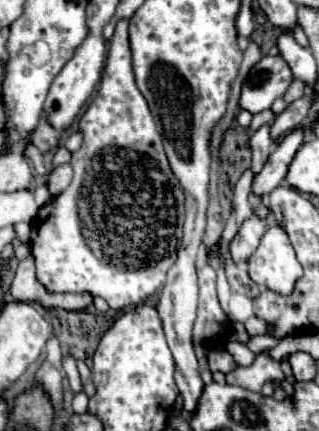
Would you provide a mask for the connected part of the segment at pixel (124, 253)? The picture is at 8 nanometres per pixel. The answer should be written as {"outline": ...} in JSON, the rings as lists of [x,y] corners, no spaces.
{"outline":[[[120,19],[116,23],[114,37],[108,43],[108,59],[100,89],[80,119],[84,143],[70,159],[74,179],[58,199],[54,197],[50,205],[40,209],[30,235],[30,249],[34,249],[32,255],[36,259],[36,279],[46,291],[90,293],[92,297],[106,299],[110,309],[116,311],[140,305],[164,285],[166,273],[174,263],[174,253],[178,253],[178,241],[182,241],[184,221],[182,187],[168,165],[162,135],[156,131],[148,103],[134,83],[128,23],[130,19]]]}

